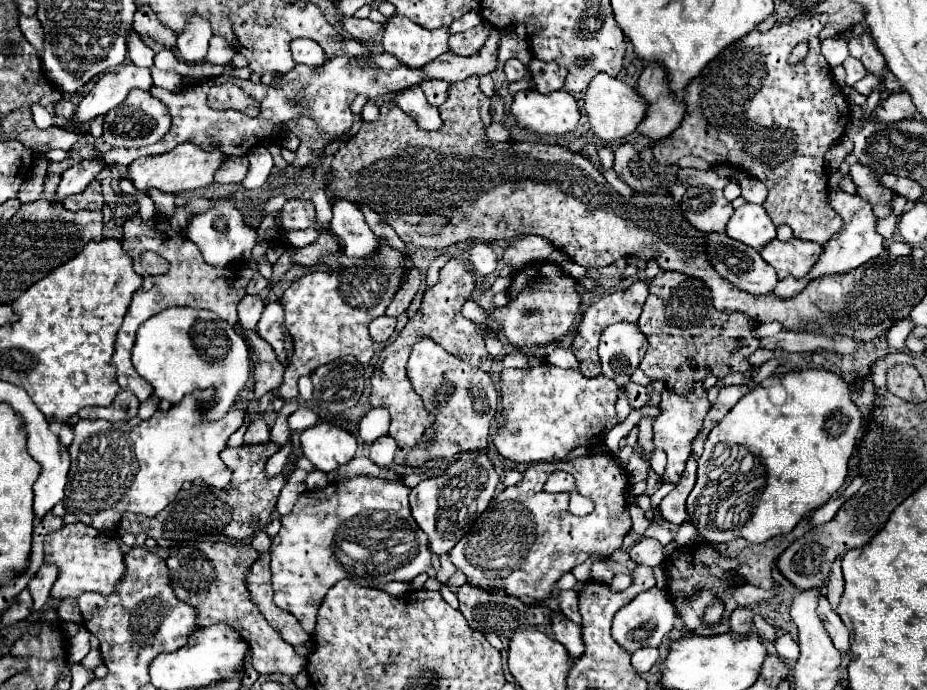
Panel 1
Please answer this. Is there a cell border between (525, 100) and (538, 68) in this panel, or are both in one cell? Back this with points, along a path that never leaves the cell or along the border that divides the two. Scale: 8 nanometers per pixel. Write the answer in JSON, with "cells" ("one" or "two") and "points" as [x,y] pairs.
{"cells":"two","points":[[534,86],[537,91],[542,93],[542,95],[549,95],[549,93],[552,93],[556,90],[561,90],[563,88]]}

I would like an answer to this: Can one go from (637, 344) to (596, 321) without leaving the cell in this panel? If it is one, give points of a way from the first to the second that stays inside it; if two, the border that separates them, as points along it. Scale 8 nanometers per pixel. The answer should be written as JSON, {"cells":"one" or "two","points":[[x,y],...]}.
{"cells":"two","points":[[602,374],[602,365],[598,354],[598,346],[600,343],[601,333],[607,327],[609,327],[609,325],[614,325],[615,323],[636,323]]}

